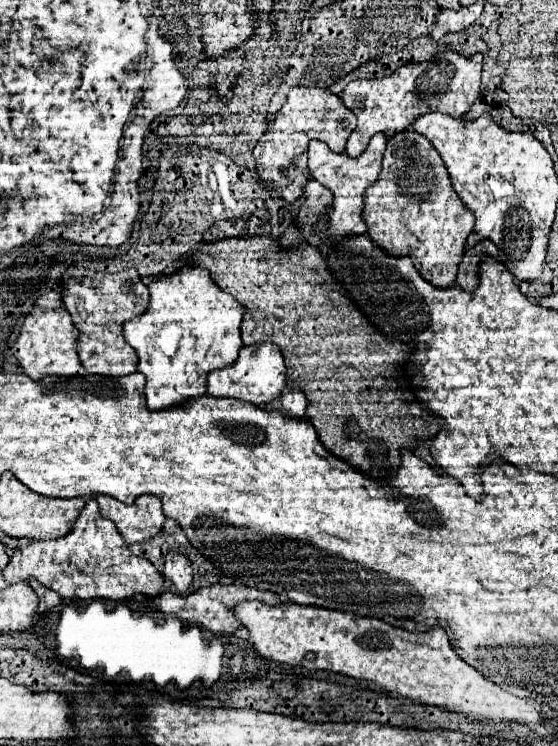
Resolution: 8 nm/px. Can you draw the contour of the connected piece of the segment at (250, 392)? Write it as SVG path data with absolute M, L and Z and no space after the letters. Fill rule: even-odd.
M272 343L242 347L236 363L230 367L212 371L212 375L208 377L208 385L206 385L206 393L212 397L242 399L242 401L254 403L258 407L264 407L268 401L276 399L284 389L286 389L284 359L282 359L280 349Z

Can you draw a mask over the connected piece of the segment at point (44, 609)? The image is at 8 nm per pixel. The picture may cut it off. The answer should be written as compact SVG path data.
M28 579L28 585L30 585L30 587L36 591L36 595L38 595L38 613L50 613L50 611L54 611L54 607L62 601L54 591L42 587L36 579Z

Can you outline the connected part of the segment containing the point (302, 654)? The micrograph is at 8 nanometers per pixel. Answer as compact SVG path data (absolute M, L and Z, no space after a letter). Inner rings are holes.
M242 601L232 611L248 629L254 649L272 661L304 665L308 669L328 669L354 679L378 683L388 693L436 705L446 711L506 725L542 725L542 713L526 699L508 693L488 681L474 667L466 665L452 649L442 627L434 625L422 633L392 627L374 617L360 617L324 607L302 607L298 603L268 605L262 601Z

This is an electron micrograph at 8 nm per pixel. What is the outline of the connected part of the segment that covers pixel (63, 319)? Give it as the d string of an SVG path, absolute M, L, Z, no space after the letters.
M34 305L34 309L24 317L24 323L12 347L12 353L16 355L24 373L32 379L42 379L44 375L78 377L78 375L84 375L86 371L76 353L76 339L78 339L78 329L74 327L70 313L64 307L42 309Z

